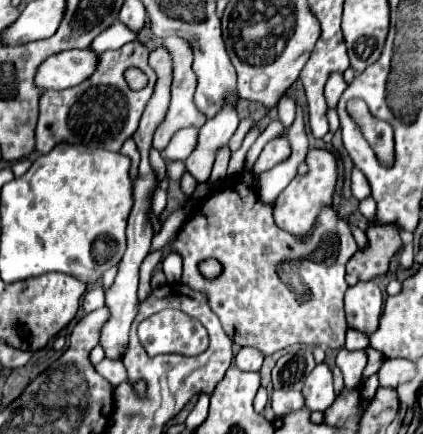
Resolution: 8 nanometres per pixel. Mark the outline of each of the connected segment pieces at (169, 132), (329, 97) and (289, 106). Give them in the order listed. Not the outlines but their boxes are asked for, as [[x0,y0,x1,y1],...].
[[153,36,207,150],[325,74,347,108],[277,98,295,128]]

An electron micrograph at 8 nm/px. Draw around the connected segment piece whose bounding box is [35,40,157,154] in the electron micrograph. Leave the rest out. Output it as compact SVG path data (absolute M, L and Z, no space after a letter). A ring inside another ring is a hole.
M129 42L119 50L101 52L99 66L95 68L95 76L87 78L79 86L67 88L63 92L43 92L39 98L39 124L35 130L35 150L39 154L51 152L57 144L83 144L87 148L105 148L111 152L119 152L123 142L133 136L139 126L139 118L153 94L157 74L149 66L149 48L143 42ZM129 66L141 68L149 84L135 92L127 86L123 72Z

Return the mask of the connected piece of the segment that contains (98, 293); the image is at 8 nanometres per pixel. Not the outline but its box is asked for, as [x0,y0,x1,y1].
[83,288,103,312]

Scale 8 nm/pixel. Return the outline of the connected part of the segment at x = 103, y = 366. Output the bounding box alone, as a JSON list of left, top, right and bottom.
[95,358,127,386]

